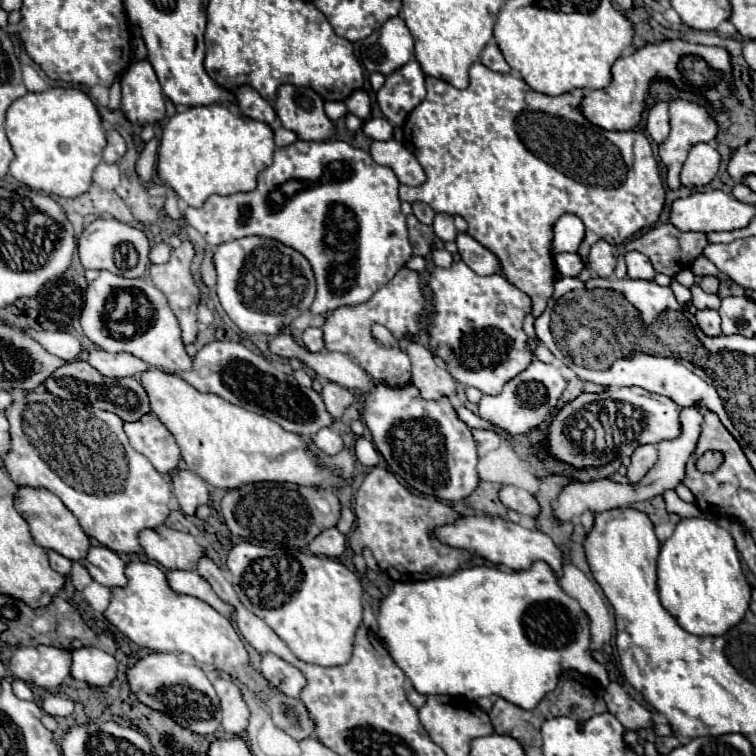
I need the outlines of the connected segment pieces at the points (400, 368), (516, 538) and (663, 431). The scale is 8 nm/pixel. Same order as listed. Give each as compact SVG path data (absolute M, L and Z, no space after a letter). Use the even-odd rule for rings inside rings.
M400 269L394 279L390 283L386 283L384 287L380 287L370 301L356 305L356 307L340 307L336 311L332 311L322 327L324 331L324 347L328 351L340 351L340 353L348 353L352 357L358 359L358 363L362 365L362 369L366 369L376 381L384 383L384 385L408 385L410 383L410 359L406 353L402 353L400 349L384 349L378 347L370 327L374 323L382 323L384 327L388 327L392 331L394 337L402 339L402 337L414 337L418 333L418 315L424 307L424 297L420 291L420 283L418 283L418 273L410 271L410 269Z
M472 515L472 517L462 517L454 525L444 525L442 529L436 529L436 537L440 537L442 543L460 547L466 551L472 551L496 565L506 565L514 571L530 569L534 561L544 561L550 565L556 577L562 577L562 565L564 565L564 555L560 547L542 531L532 531L522 525L516 525L508 519L502 517L490 517L490 515Z
M624 387L624 389L606 389L602 393L582 393L574 401L566 403L554 419L546 427L546 455L554 457L560 463L566 463L574 469L602 467L614 459L630 457L636 445L660 443L664 439L678 437L678 405L668 397L648 393L640 387ZM580 415L586 419L590 429L594 429L596 437L592 441L592 449L578 451L578 447L570 441L566 429L568 419Z

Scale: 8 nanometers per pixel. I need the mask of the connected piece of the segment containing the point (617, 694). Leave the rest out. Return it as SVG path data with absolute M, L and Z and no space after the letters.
M610 683L604 695L608 711L624 725L624 729L650 729L650 711L632 701L618 683Z

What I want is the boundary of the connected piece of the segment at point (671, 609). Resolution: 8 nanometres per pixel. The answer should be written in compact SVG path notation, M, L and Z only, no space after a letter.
M708 517L680 519L672 537L660 547L658 557L658 591L664 609L694 635L724 635L730 627L744 619L750 603L750 585L742 573L742 563L732 535Z

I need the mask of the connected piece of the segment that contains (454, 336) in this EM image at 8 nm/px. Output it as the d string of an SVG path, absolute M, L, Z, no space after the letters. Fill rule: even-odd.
M454 261L448 269L432 267L428 287L434 307L428 329L432 353L444 361L458 385L476 387L482 395L498 395L532 361L528 337L522 329L524 317L530 313L530 297L506 281L502 273L480 277L464 261ZM498 303L506 307L504 315L496 313Z

